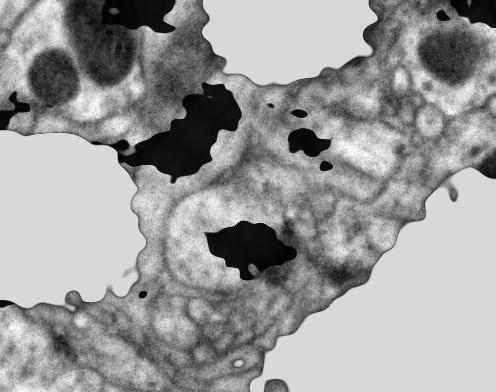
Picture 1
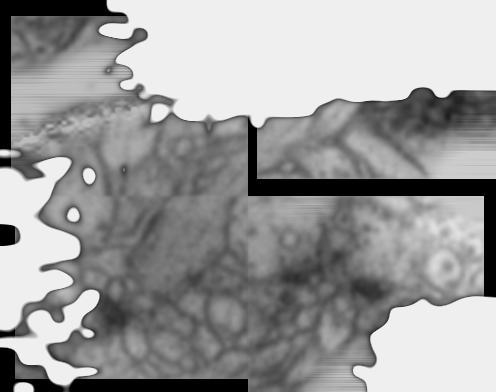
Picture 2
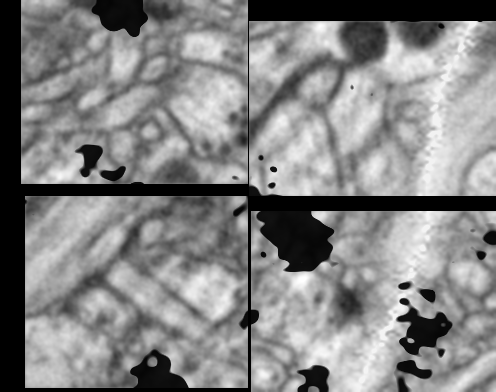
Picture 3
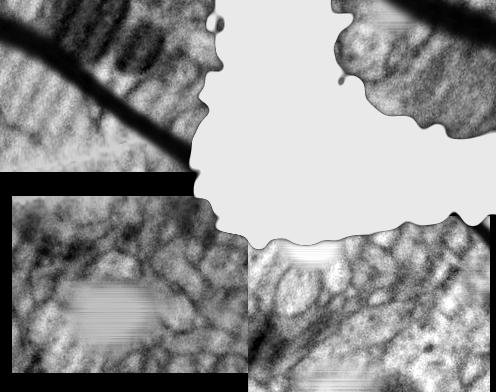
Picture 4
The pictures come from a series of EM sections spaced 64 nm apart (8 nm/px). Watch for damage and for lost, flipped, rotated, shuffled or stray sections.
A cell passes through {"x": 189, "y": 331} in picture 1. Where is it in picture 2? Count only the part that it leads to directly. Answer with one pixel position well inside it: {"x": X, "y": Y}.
{"x": 227, "y": 316}

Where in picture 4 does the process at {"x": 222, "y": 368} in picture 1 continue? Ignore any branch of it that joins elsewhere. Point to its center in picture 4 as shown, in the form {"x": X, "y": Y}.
{"x": 167, "y": 263}

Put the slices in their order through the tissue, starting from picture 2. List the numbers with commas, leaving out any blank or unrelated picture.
2, 3, 1, 4

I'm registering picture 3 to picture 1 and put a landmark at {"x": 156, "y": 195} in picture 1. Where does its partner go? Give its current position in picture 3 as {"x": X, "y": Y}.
{"x": 459, "y": 144}

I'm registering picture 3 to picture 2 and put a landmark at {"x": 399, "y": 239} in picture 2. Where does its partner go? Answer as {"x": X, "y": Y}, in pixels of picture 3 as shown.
{"x": 189, "y": 358}

